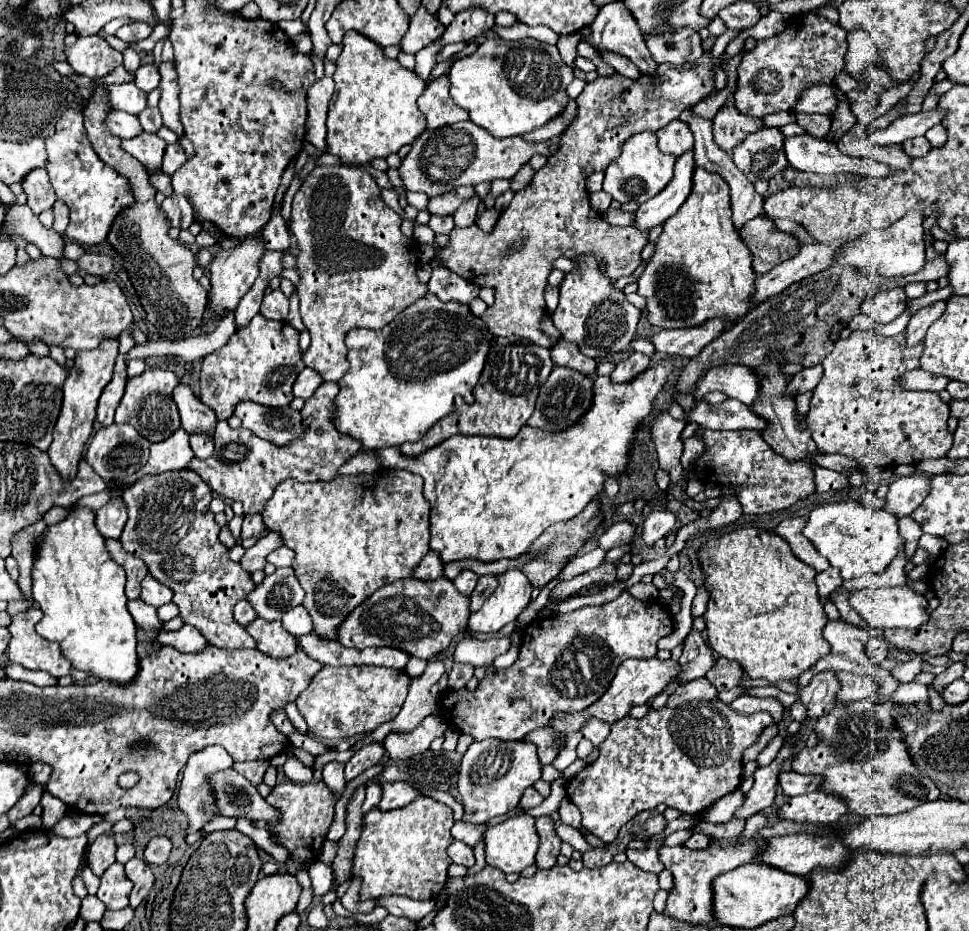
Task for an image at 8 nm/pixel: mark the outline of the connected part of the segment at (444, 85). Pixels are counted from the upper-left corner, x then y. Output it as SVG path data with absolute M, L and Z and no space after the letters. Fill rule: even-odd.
M443 75L433 85L427 85L425 93L417 99L419 111L425 113L427 129L439 129L469 119L469 113L453 103L449 95L449 79Z

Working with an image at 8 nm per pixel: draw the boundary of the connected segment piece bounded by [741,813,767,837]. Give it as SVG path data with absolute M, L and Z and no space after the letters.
M757 813L757 815L753 815L747 823L745 823L745 829L743 829L743 835L741 837L747 837L747 835L753 835L753 833L757 833L761 827L765 827L767 825L767 819L761 815L761 813Z

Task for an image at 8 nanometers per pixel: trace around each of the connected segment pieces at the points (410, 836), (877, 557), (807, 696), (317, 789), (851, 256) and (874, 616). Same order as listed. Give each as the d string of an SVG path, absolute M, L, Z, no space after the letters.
M417 797L413 803L393 811L371 809L365 815L365 829L353 859L353 875L363 877L361 901L381 895L435 899L447 883L447 867L451 865L447 847L453 843L451 827L451 807L431 797Z
M839 501L815 507L803 529L803 535L817 547L817 551L829 559L833 567L841 571L843 579L861 577L867 573L883 573L897 551L903 547L903 539L897 533L897 517L885 509L871 509L859 501Z
M819 673L807 687L797 687L787 681L775 683L785 693L799 693L799 701L807 707L809 719L817 719L821 713L829 713L839 689L835 673Z
M323 781L317 783L281 783L271 789L271 793L265 799L271 807L279 811L279 819L269 823L269 833L275 835L275 843L285 847L289 853L289 859L297 863L315 861L321 853L323 841L327 839L329 825L333 823L335 815L335 799L327 785Z
M909 211L901 219L897 219L891 227L881 231L867 231L855 243L849 243L837 257L837 265L853 265L861 269L861 273L879 271L883 277L901 277L917 273L925 263L925 231L923 231L925 215L921 211Z
M897 585L897 587L881 587L881 589L855 589L849 595L849 605L853 611L857 611L871 627L883 631L883 629L891 629L891 627L901 627L901 629L917 629L921 627L929 615L925 611L927 607L927 599L913 591L907 585Z

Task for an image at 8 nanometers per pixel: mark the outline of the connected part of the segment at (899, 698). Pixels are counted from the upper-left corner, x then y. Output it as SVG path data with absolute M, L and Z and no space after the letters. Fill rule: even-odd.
M903 683L899 685L899 689L893 695L893 701L897 703L907 703L907 705L915 705L921 713L929 711L929 695L927 695L927 687L921 683Z

